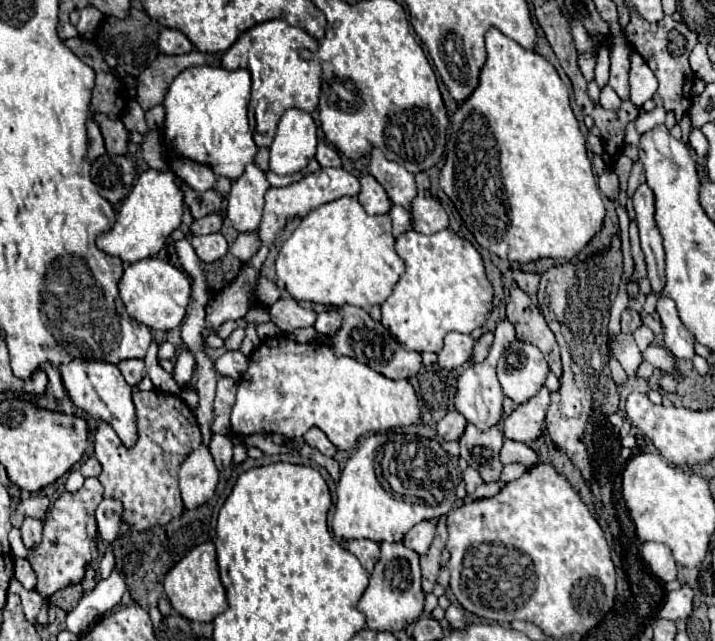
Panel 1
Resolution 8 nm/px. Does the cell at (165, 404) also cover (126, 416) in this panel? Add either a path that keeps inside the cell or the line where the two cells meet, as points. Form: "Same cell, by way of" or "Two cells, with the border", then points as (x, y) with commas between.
Two cells, with the border (99, 421), (105, 421), (112, 426), (124, 447), (134, 447), (138, 442), (138, 426), (133, 400), (133, 388)

